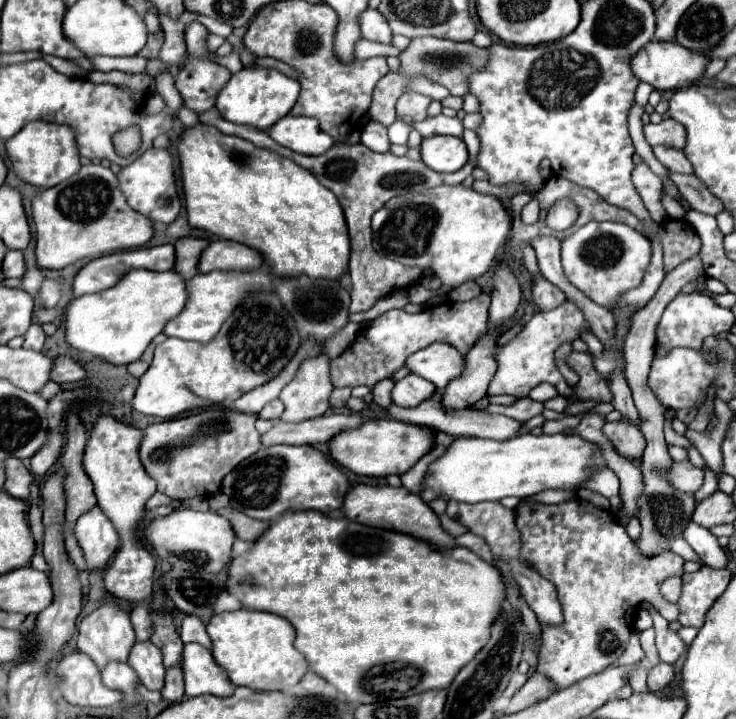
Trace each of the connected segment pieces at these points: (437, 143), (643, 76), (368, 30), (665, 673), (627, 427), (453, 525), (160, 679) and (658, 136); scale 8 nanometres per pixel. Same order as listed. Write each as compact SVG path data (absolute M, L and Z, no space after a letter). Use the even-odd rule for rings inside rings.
M430 136L420 142L420 158L436 172L456 172L468 162L468 152L462 138Z
M652 40L644 48L640 48L640 52L630 60L632 74L640 82L652 84L660 92L684 88L684 86L690 86L690 84L698 82L706 64L708 64L708 60L698 52L692 52L692 50L688 50L688 48L684 48L676 42L656 42L656 40Z
M366 10L360 14L360 32L362 32L362 38L366 40L392 44L392 32L388 28L388 22L376 10Z
M660 662L658 666L654 666L654 668L648 672L648 688L650 688L650 692L658 692L658 690L670 686L672 680L674 680L674 674L676 674L674 664L664 664L664 662Z
M620 420L620 422L604 424L602 432L614 444L614 448L618 450L620 456L624 456L628 460L634 460L634 462L642 460L642 454L644 454L644 448L646 448L646 440L644 440L640 428Z
M442 514L442 516L440 516L440 522L442 522L442 528L444 528L448 534L452 534L454 538L458 538L458 536L460 536L460 534L464 534L464 532L468 532L468 528L464 528L460 522L456 522L456 520L448 518L446 514Z
M136 642L132 646L128 664L136 670L140 682L148 688L148 690L156 690L160 692L160 688L164 688L164 664L162 664L162 656L160 650L150 642Z
M672 118L662 120L660 124L646 124L644 126L644 136L646 142L650 146L668 146L668 148L676 148L682 150L686 144L686 132L684 126Z

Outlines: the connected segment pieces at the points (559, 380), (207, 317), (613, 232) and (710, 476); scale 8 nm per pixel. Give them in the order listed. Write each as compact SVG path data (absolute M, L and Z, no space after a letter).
M568 300L550 312L536 312L526 322L524 330L518 336L514 336L504 346L496 346L494 358L496 358L498 370L488 386L488 394L512 394L514 398L524 398L540 382L550 382L564 396L572 392L572 388L564 382L564 378L556 370L554 350L560 344L572 342L574 338L578 338L582 328L588 328L588 322L584 320L582 312Z
M262 266L254 272L210 272L210 274L196 274L192 280L186 282L186 304L178 316L166 322L164 334L176 336L180 340L196 340L196 342L210 342L212 336L220 330L224 320L232 314L232 310L240 304L240 300L250 294L252 290L270 290L272 276Z
M588 222L562 242L562 268L568 280L600 306L610 306L622 292L642 282L652 246L636 230L616 222Z
M706 468L704 472L706 472L706 476L704 476L704 484L702 484L702 488L700 488L700 490L694 494L696 502L700 502L704 496L710 496L710 494L712 494L712 492L718 488L718 478L716 478L714 470Z

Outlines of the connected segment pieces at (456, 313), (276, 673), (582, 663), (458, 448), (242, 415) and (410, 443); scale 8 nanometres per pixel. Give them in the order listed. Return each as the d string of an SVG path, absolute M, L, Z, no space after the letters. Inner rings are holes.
M482 292L480 296L468 302L442 302L438 306L428 306L418 314L408 314L404 310L388 310L372 324L362 330L354 342L338 356L330 360L330 376L334 388L342 386L368 386L374 388L380 380L392 378L396 370L404 366L404 360L434 342L452 344L460 354L466 354L478 336L484 336L488 330L488 306L490 292Z
M240 608L216 614L206 630L214 644L214 660L228 672L234 686L248 686L252 690L284 690L296 686L308 672L308 660L304 660L304 656L294 648L296 632L282 616Z
M580 498L554 506L528 502L516 508L516 526L522 538L520 560L528 562L540 576L544 576L556 586L558 600L564 610L562 626L548 626L542 630L542 648L538 658L538 672L546 674L558 688L568 688L584 676L602 672L622 656L634 632L634 626L628 622L640 602L651 603L669 622L677 621L680 613L678 606L664 599L660 586L666 578L684 574L684 558L674 552L660 552L650 560L640 556L636 544L626 534L624 526L618 524L608 510L596 508L594 504Z
M522 434L504 442L456 438L446 452L428 466L420 498L426 504L436 498L484 502L502 500L504 496L526 498L548 488L578 490L580 482L584 482L600 466L606 466L600 446L586 442L580 436Z
M212 406L206 412L150 424L140 440L140 462L148 476L156 480L158 492L170 498L208 498L220 490L224 476L236 464L260 448L260 434L254 428L256 418L256 414Z
M390 418L366 420L356 428L338 432L330 442L330 456L344 468L360 476L388 476L404 474L416 460L420 460L434 446L434 432L430 428L406 424Z

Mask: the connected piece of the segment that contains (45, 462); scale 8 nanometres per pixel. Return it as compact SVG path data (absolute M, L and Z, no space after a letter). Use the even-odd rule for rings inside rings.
M50 430L50 434L48 434L48 440L46 440L46 444L32 456L32 460L30 460L30 470L32 470L32 474L46 474L52 466L54 466L54 462L60 458L60 452L62 452L62 434L60 434L60 430Z

